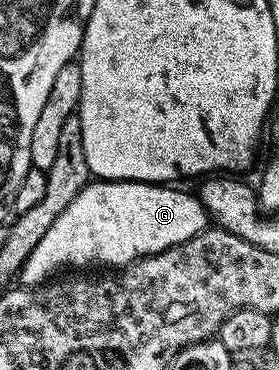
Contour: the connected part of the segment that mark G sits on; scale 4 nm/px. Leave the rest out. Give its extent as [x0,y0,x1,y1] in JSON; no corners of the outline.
[17,180,209,286]

